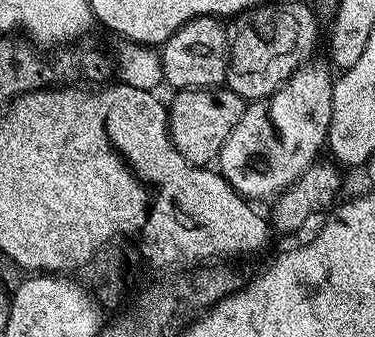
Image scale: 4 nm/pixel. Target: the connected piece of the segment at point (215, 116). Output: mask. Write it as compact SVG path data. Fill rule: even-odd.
M220 87L215 91L184 89L177 92L175 96L172 110L167 110L166 113L172 141L187 161L201 167L211 166L219 158L226 139L230 139L230 131L234 131L234 127L238 127L242 119L246 108L244 98L227 87Z

